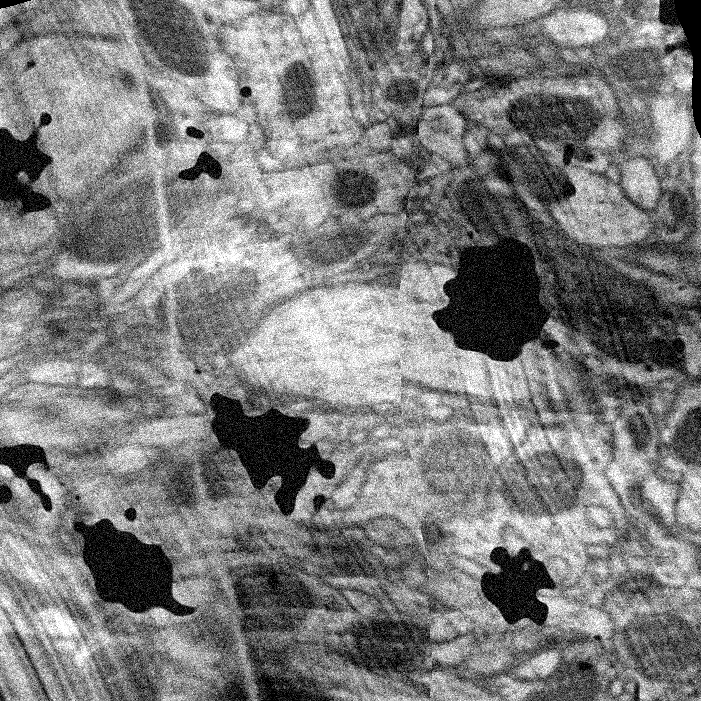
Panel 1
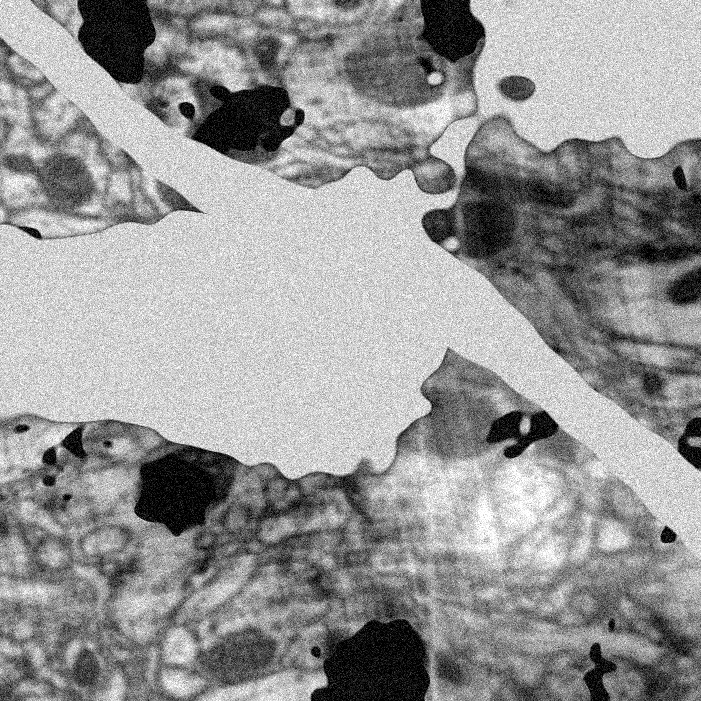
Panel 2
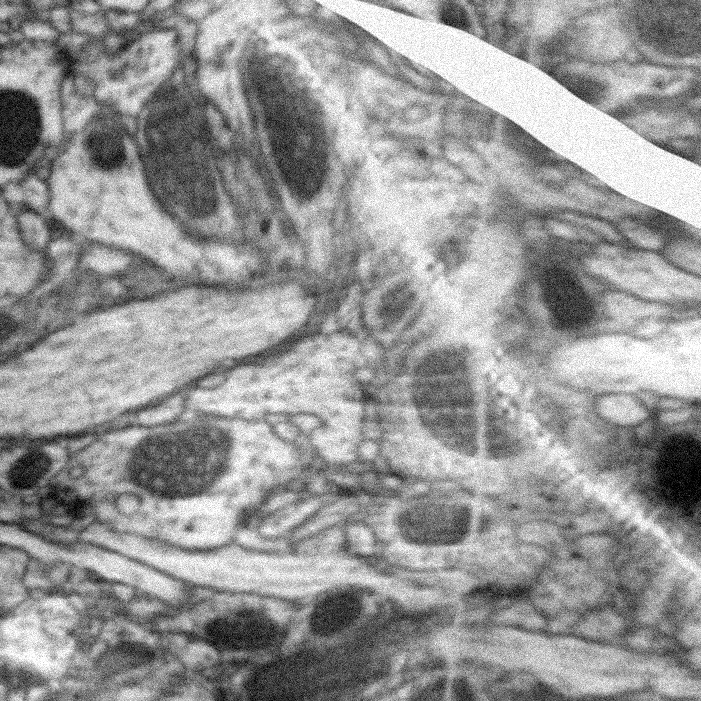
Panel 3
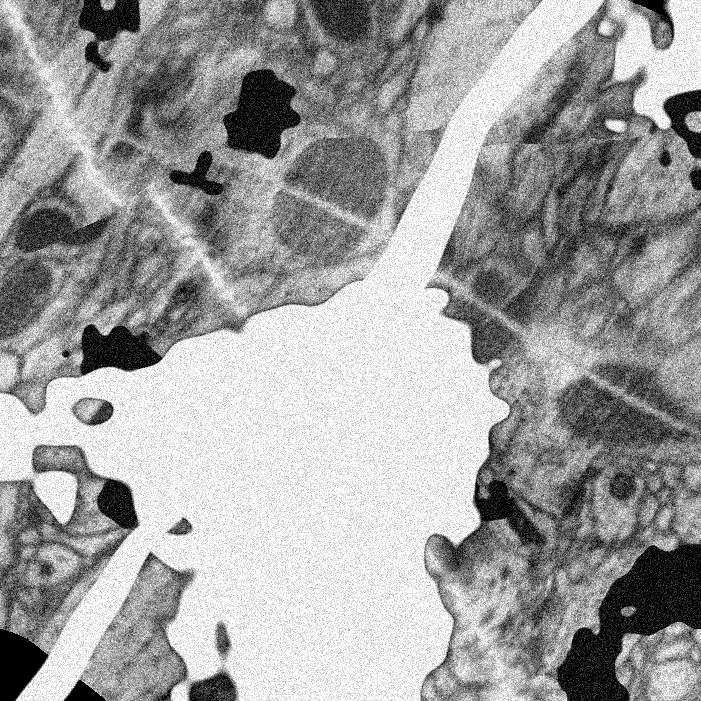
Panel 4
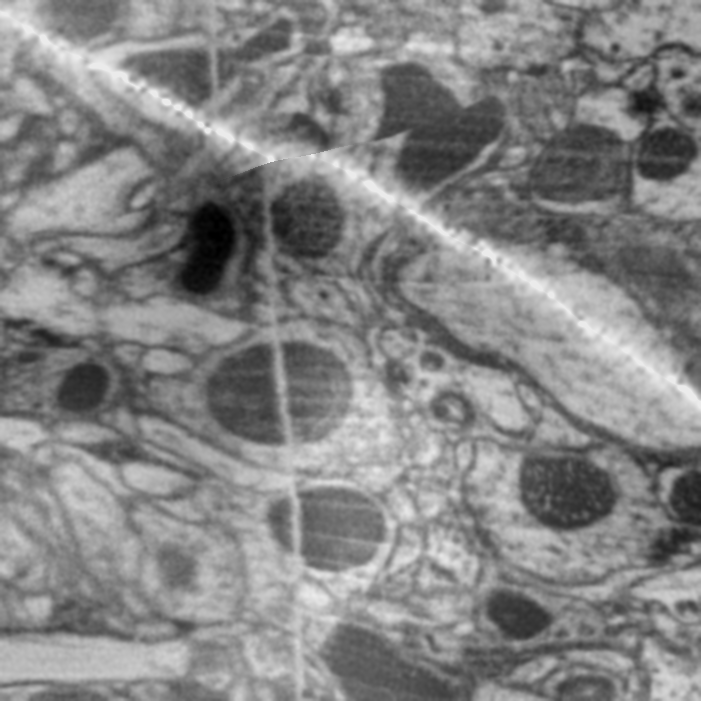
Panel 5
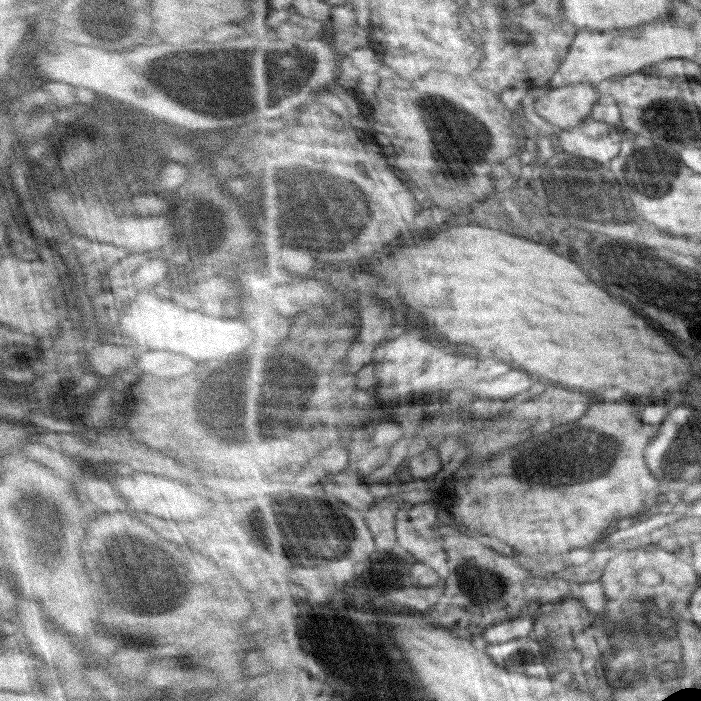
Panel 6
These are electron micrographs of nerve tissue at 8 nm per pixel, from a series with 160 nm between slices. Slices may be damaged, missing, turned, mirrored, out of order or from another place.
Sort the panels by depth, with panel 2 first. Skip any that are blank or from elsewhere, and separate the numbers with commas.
2, 4, 3, 5, 6, 1

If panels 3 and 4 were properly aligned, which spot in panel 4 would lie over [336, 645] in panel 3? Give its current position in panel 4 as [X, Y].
[15, 225]

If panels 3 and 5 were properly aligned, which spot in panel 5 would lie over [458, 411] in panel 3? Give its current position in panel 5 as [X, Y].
[307, 400]

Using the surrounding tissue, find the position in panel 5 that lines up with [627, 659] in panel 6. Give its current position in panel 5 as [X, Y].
[673, 697]

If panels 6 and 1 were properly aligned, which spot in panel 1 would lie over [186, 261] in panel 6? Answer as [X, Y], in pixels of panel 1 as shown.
[92, 381]

